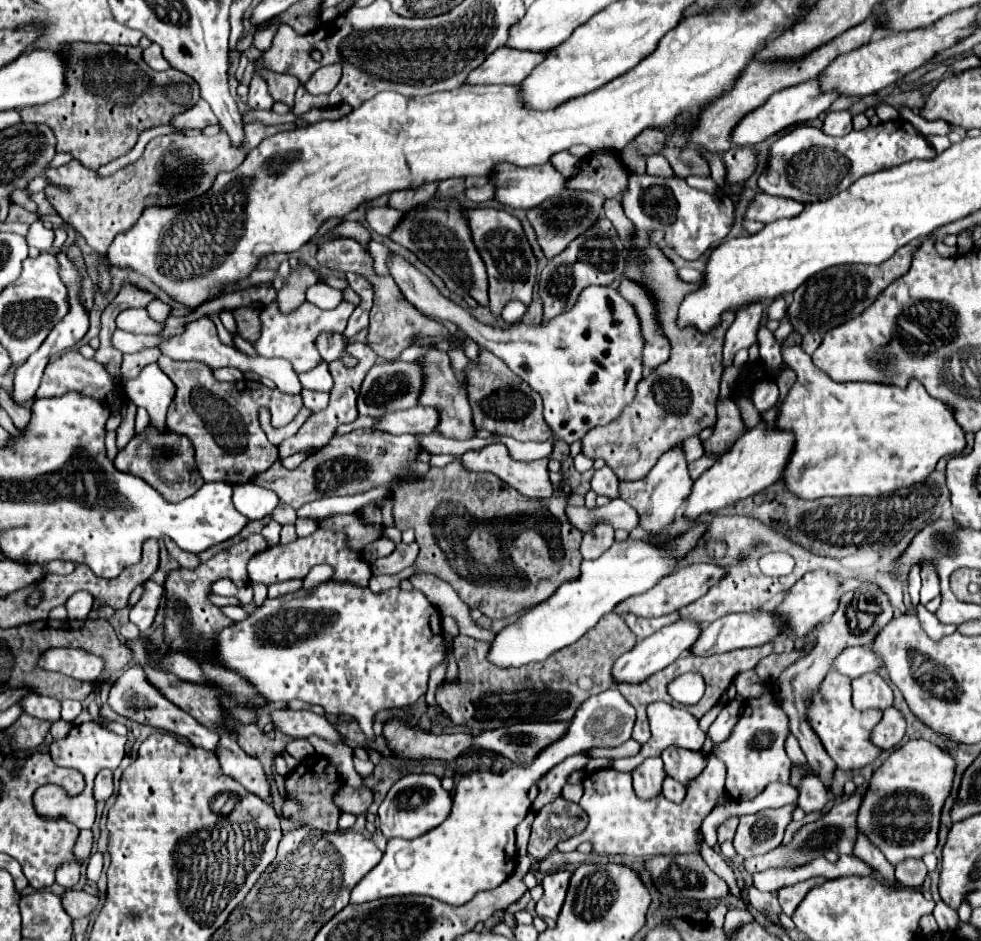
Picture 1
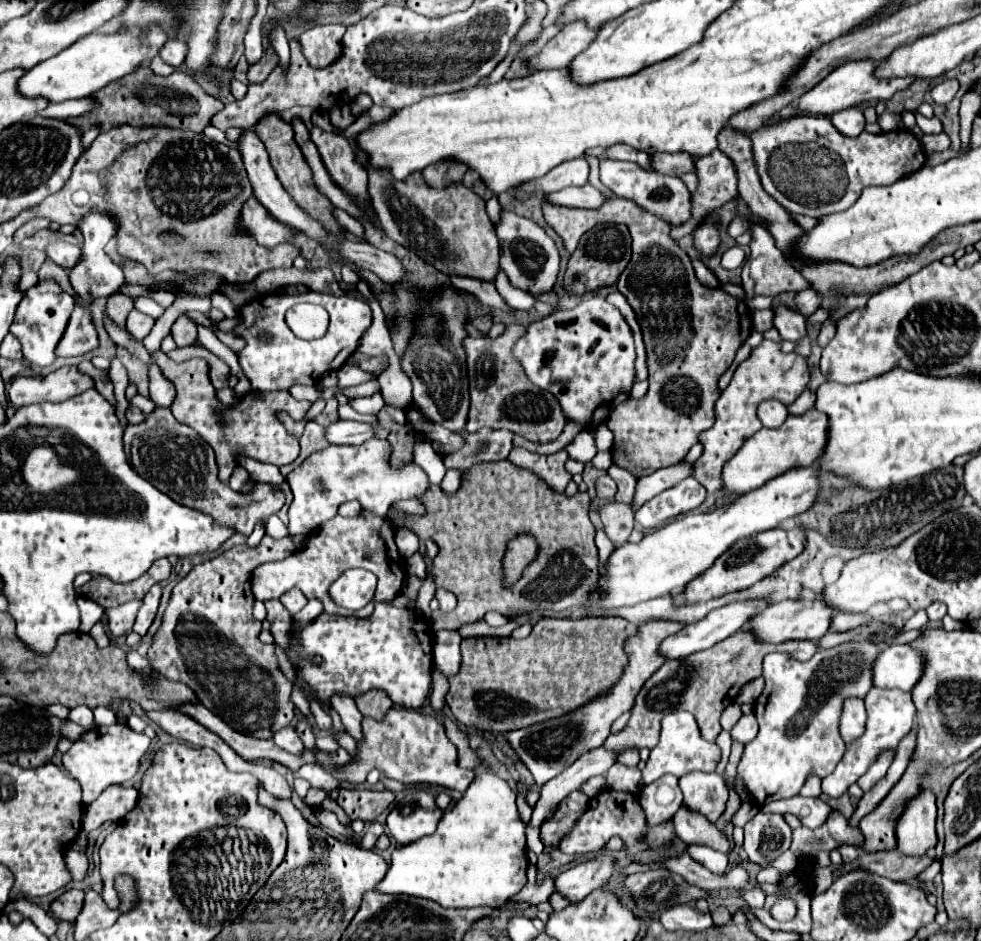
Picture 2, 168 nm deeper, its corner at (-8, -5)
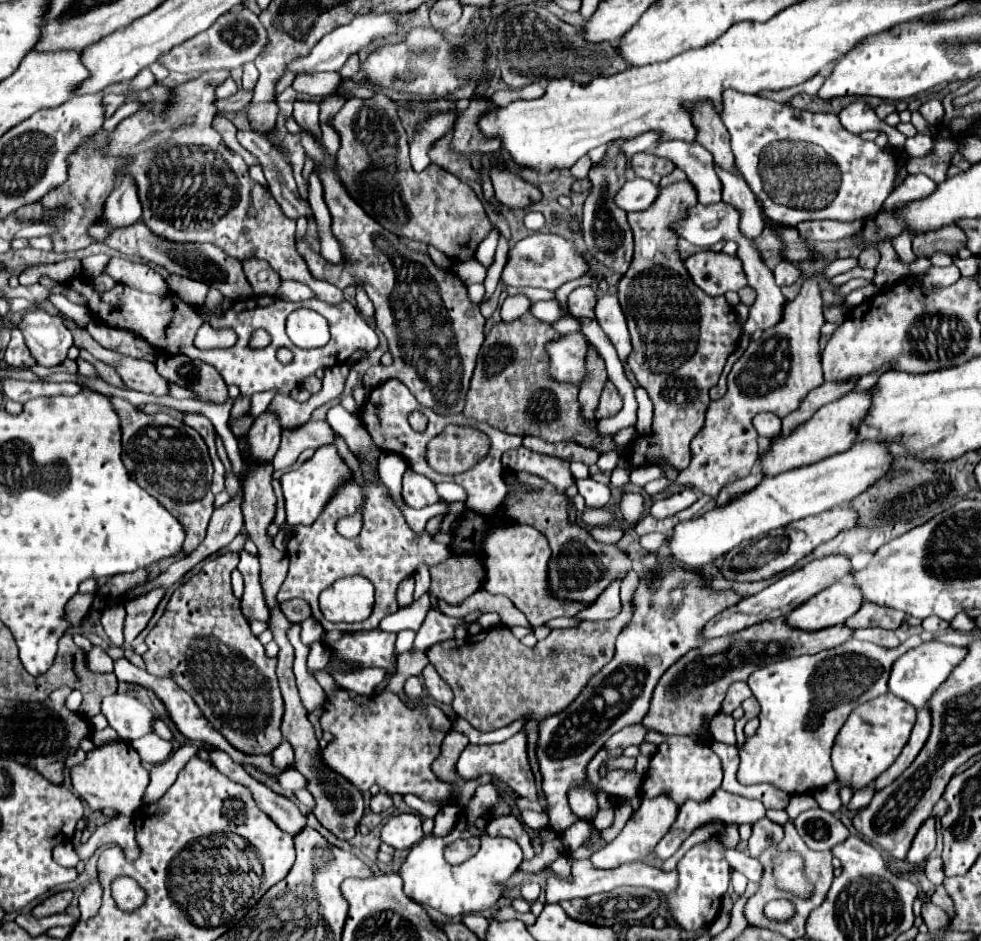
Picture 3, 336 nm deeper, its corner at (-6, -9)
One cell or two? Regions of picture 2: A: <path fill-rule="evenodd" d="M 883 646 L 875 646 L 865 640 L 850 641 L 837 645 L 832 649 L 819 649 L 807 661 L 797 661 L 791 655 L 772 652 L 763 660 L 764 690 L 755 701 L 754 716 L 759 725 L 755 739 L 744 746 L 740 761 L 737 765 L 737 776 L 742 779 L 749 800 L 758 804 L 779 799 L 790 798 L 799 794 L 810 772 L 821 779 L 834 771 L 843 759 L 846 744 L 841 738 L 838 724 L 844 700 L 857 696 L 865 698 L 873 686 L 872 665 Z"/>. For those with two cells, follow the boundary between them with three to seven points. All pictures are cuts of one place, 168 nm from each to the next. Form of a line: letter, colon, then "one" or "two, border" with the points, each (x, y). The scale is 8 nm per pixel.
A: one

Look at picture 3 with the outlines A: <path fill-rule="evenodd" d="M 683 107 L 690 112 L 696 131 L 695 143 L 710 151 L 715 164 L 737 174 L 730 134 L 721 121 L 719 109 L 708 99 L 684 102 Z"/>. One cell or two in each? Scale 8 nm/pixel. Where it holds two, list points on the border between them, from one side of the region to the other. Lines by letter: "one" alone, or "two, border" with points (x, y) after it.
A: one

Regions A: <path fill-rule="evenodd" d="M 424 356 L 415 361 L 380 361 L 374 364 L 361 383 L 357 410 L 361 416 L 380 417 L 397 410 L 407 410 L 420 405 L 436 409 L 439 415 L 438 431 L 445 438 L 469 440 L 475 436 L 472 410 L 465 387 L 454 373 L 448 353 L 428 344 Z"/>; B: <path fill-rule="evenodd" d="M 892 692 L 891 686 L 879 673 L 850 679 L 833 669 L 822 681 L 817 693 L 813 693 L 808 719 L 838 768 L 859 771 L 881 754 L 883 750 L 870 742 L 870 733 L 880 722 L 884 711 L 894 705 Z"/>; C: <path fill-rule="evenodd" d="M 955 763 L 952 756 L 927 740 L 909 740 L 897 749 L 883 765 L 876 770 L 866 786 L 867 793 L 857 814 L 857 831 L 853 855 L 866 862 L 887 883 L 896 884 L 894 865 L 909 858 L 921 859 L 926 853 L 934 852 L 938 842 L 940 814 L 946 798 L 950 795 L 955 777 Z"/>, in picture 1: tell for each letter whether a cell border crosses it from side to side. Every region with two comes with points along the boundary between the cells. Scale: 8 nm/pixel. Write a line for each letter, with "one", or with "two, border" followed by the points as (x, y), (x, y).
A: two, border (414, 361), (420, 366), (423, 375), (423, 382), (418, 397), (419, 404)
B: two, border (852, 679), (852, 703), (860, 710), (871, 708), (883, 712)
C: two, border (858, 832), (863, 833), (893, 865)

